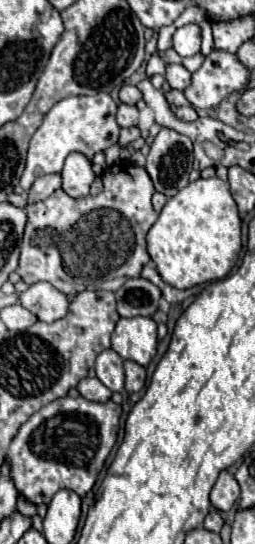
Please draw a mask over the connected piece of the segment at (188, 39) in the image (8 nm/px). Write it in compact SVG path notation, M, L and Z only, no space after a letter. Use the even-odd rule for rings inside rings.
M186 24L178 28L172 36L172 48L182 56L194 56L200 52L200 28L196 24Z

